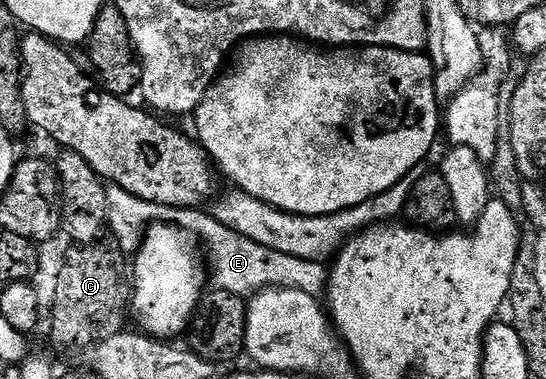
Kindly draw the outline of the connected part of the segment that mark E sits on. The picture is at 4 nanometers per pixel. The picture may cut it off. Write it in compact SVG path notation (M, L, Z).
M180 210L175 213L174 220L179 227L187 230L189 233L195 234L206 244L206 248L210 254L208 262L210 265L210 276L214 278L213 285L217 288L224 289L228 293L234 293L235 296L247 297L259 292L263 288L296 288L302 290L311 296L321 297L328 285L329 269L324 262L310 261L308 259L290 256L278 250L272 250L264 245L258 245L254 240L246 236L238 234L234 230L230 230L230 226L226 226L222 222L218 222L215 215L204 213L204 210Z

